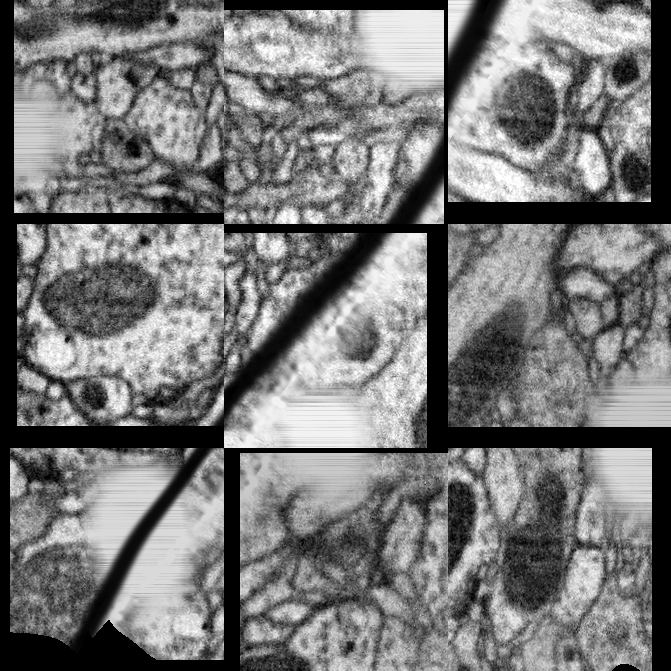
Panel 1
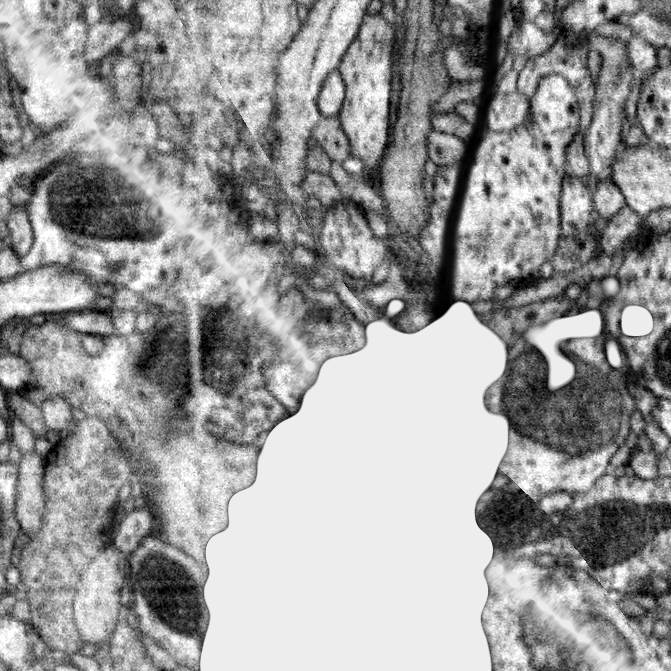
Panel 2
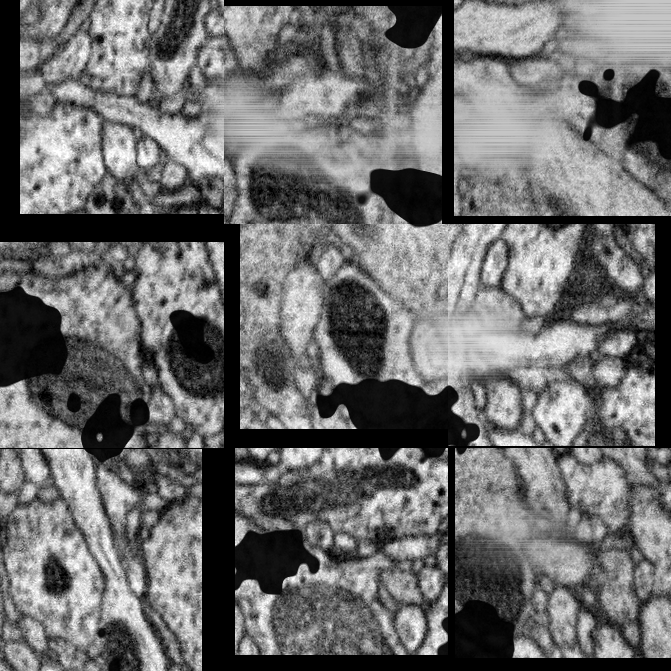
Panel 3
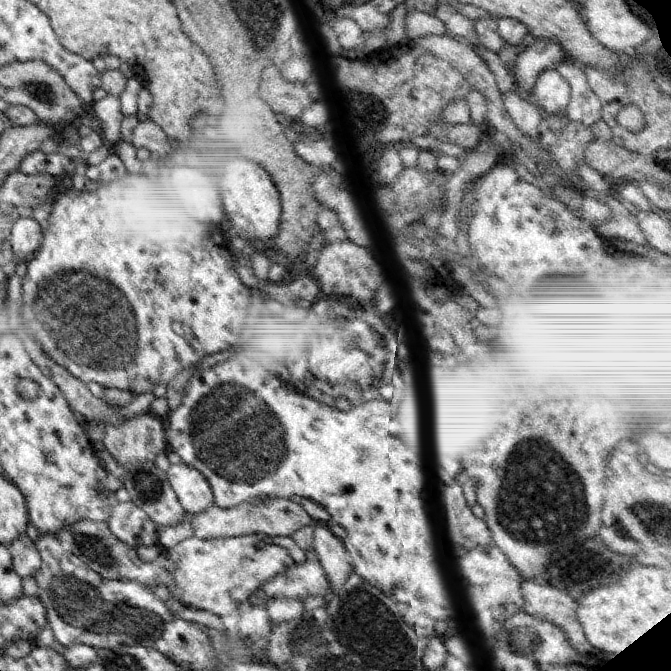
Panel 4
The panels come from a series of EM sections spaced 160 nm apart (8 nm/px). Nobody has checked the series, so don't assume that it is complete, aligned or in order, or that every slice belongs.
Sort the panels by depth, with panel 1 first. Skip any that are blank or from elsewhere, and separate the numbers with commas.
1, 3, 2, 4

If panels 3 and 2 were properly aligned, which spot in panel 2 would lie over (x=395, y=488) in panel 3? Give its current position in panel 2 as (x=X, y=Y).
(x=665, y=526)

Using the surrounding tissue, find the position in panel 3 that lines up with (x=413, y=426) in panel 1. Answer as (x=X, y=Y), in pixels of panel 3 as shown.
(x=391, y=224)

